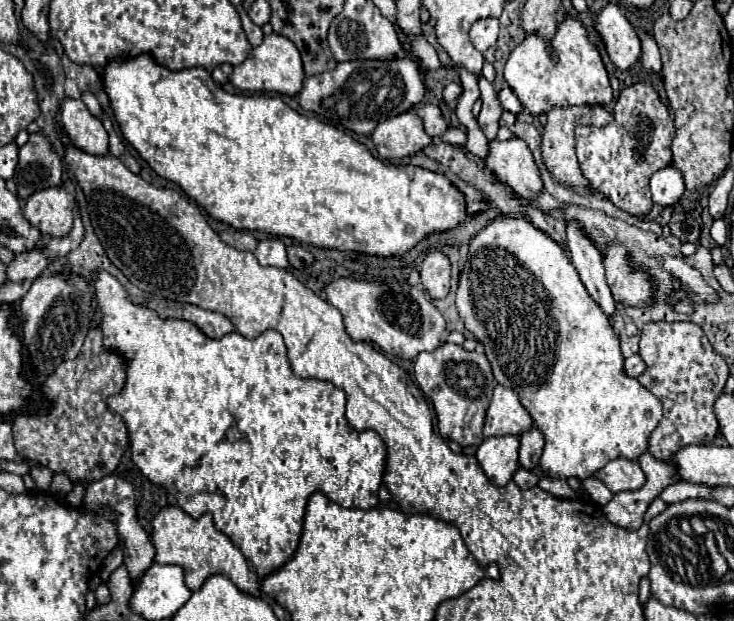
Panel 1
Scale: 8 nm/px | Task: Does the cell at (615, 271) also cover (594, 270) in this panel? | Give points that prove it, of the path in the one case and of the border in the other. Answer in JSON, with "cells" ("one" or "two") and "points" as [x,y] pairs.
{"cells":"two","points":[[603,254],[603,264],[605,267],[606,281],[610,286],[612,295],[614,296],[615,302],[617,304]]}

